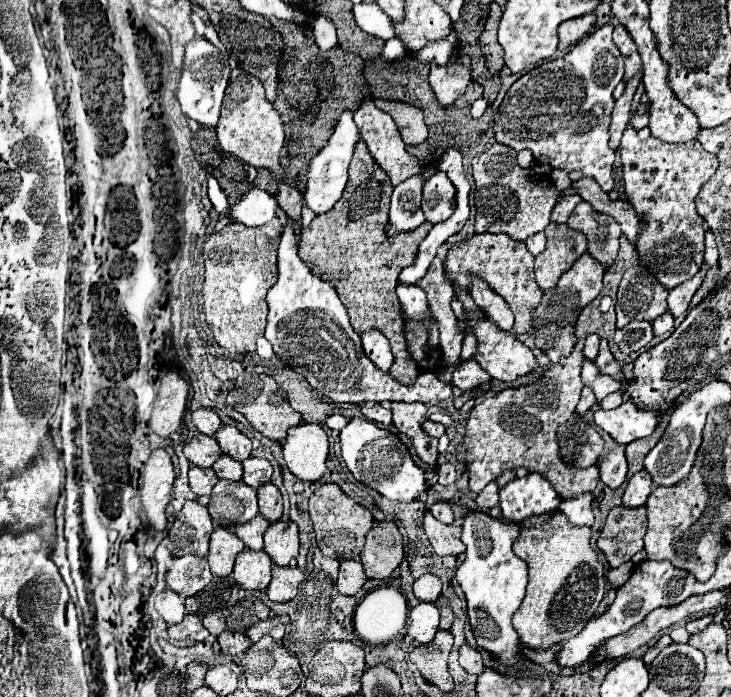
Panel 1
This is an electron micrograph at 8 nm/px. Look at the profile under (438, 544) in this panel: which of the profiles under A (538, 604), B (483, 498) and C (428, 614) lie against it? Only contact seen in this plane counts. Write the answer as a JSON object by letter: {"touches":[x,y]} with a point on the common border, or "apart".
{"A":"apart","B":"apart","C":"apart"}

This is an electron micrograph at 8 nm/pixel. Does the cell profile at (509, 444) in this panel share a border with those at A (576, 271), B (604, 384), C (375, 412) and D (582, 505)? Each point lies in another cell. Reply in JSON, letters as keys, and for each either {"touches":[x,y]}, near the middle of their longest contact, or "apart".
{"A":{"touches":[568,355]},"B":{"touches":[580,372]},"C":"apart","D":{"touches":[578,495]}}

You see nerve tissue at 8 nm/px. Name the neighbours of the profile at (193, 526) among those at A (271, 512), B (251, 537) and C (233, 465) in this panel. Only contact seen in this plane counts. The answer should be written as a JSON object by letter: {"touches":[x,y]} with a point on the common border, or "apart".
{"A":"apart","B":"apart","C":"apart"}

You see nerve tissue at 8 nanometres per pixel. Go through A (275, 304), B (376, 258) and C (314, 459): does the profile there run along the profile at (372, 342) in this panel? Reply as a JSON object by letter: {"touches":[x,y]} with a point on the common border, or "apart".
{"A":{"touches":[369,357]},"B":{"touches":[387,341]},"C":"apart"}

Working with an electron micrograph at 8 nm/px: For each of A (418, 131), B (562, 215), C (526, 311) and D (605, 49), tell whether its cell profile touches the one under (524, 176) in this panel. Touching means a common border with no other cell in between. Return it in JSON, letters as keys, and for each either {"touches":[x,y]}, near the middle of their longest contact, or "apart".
{"A":"apart","B":{"touches":[551,212]},"C":{"touches":[501,233]},"D":{"touches":[506,145]}}

